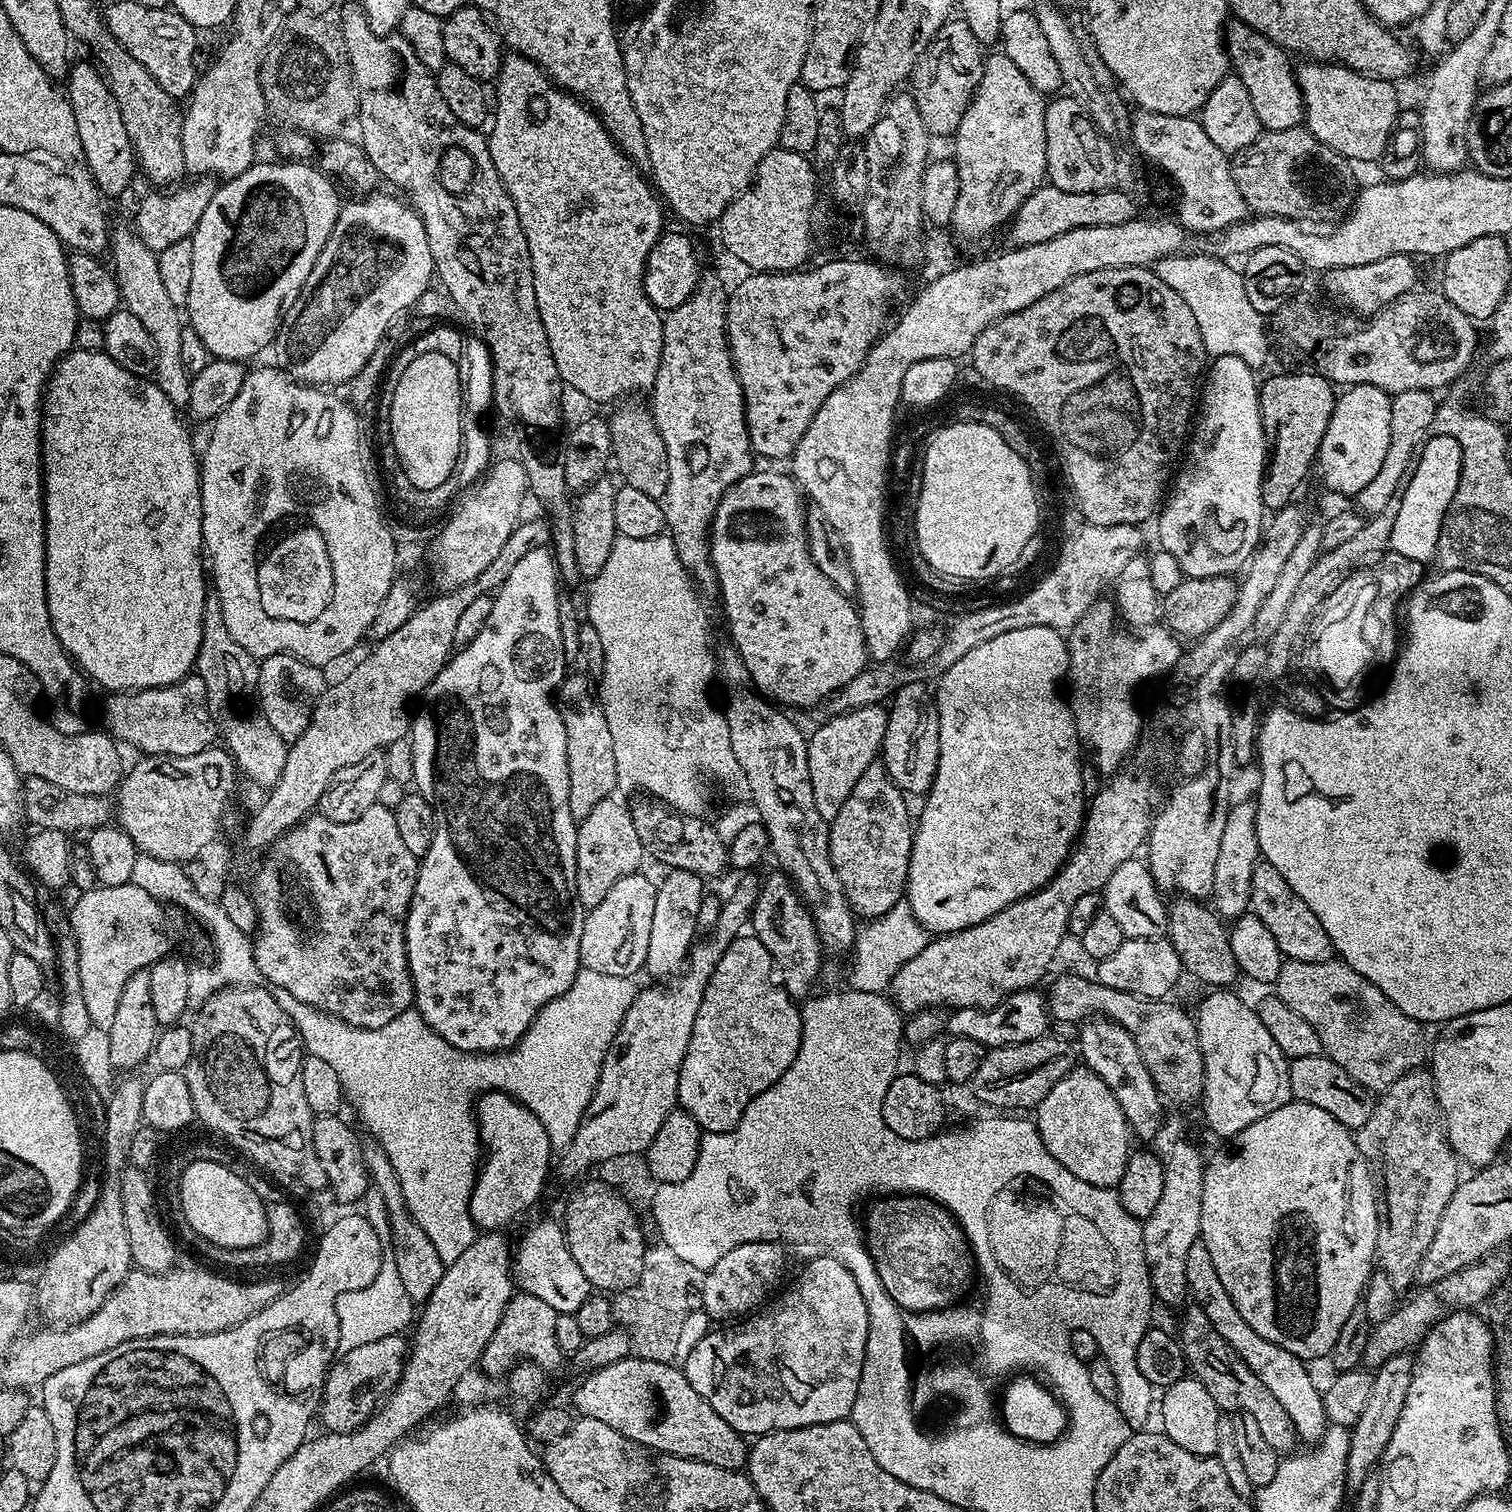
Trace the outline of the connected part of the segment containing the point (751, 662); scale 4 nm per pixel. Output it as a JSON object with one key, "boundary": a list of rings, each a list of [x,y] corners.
{"boundary":[[[753,470],[726,490],[710,529],[712,565],[731,643],[742,654],[752,687],[777,705],[789,704],[792,710],[811,710],[823,704],[853,680],[870,660],[857,605],[839,592],[838,586],[826,578],[811,557],[804,504],[802,489],[791,475]]]}

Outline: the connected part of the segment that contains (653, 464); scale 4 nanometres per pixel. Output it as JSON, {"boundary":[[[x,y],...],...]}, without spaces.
{"boundary":[[[632,398],[627,402],[615,405],[612,416],[607,417],[610,438],[612,439],[611,459],[616,460],[616,468],[620,471],[620,480],[634,486],[634,490],[642,490],[642,494],[650,494],[650,498],[663,501],[668,493],[670,470],[666,458],[666,442],[662,442],[662,434],[658,434],[658,426],[652,417],[651,407],[647,403],[639,404],[639,399]]]}

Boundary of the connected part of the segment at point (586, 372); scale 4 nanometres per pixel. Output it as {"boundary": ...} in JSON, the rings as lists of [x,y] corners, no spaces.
{"boundary":[[[519,54],[508,55],[505,55],[500,61],[500,74],[494,84],[496,87],[496,108],[494,104],[494,115],[490,120],[492,129],[487,129],[486,139],[490,158],[494,158],[494,170],[498,170],[506,190],[512,195],[512,201],[518,210],[520,225],[528,243],[532,273],[534,274],[534,298],[538,302],[538,314],[542,318],[542,326],[546,330],[550,354],[554,354],[554,366],[558,366],[561,381],[567,387],[569,384],[578,395],[585,396],[588,400],[620,402],[625,398],[632,398],[640,394],[636,392],[647,393],[654,386],[658,374],[662,356],[664,321],[660,309],[654,307],[650,298],[646,298],[644,267],[650,250],[665,231],[665,205],[655,187],[650,183],[649,177],[632,163],[623,148],[619,148],[612,141],[610,134],[600,121],[600,117],[583,100],[556,87],[544,73],[544,69],[539,68],[532,60],[527,60]]]}

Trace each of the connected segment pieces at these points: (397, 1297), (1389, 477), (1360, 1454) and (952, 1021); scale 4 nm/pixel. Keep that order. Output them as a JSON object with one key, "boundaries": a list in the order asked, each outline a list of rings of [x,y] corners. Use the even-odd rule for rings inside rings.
{"boundaries":[[[[390,1252],[385,1253],[383,1266],[374,1282],[362,1290],[344,1291],[335,1300],[335,1310],[338,1311],[339,1355],[349,1353],[355,1347],[369,1342],[376,1342],[380,1338],[403,1333],[404,1328],[413,1323],[416,1312],[412,1299],[403,1289],[398,1268]]],[[[1408,390],[1392,397],[1390,410],[1390,446],[1386,449],[1386,459],[1382,461],[1382,470],[1366,485],[1354,498],[1354,504],[1365,517],[1376,516],[1386,510],[1388,504],[1397,499],[1410,469],[1418,456],[1418,449],[1429,435],[1428,427],[1436,414],[1438,400],[1431,392],[1422,390]],[[1364,511],[1364,512],[1363,512]]],[[[1405,1354],[1390,1358],[1390,1362],[1382,1362],[1382,1366],[1375,1369],[1370,1398],[1366,1401],[1358,1422],[1350,1430],[1349,1454],[1345,1468],[1345,1482],[1349,1489],[1356,1490],[1362,1486],[1366,1474],[1370,1474],[1383,1461],[1386,1446],[1390,1446],[1390,1438],[1394,1434],[1394,1426],[1398,1426],[1398,1418],[1402,1415],[1402,1406],[1406,1406],[1413,1363],[1413,1357]]],[[[1039,991],[1015,992],[992,1008],[953,1008],[946,1016],[946,1032],[949,1037],[974,1038],[985,1050],[1005,1048],[1022,1042],[1039,1040],[1049,1031],[1050,1013]]]]}

